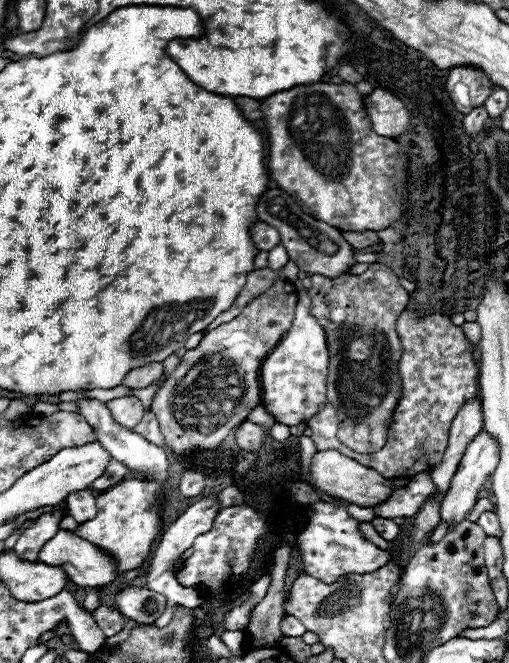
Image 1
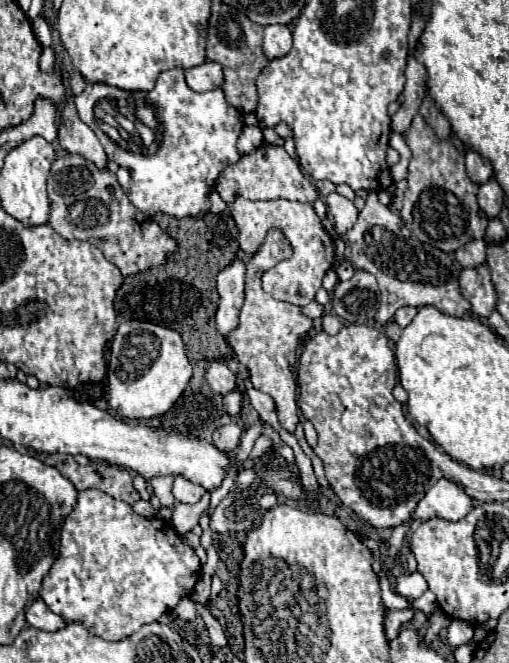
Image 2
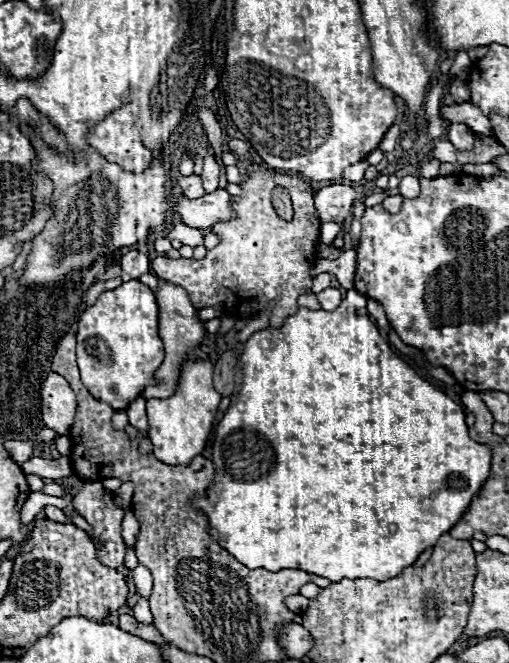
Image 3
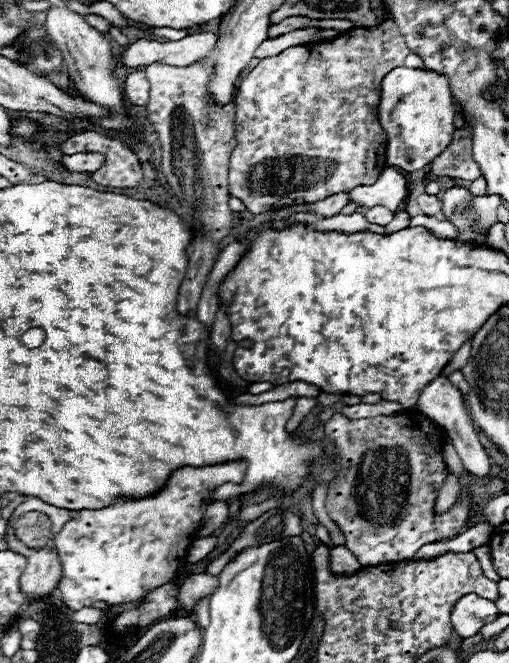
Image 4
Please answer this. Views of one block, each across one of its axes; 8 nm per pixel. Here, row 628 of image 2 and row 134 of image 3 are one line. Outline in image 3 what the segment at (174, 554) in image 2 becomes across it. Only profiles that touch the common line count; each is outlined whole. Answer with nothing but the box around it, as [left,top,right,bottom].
[86,104,152,172]

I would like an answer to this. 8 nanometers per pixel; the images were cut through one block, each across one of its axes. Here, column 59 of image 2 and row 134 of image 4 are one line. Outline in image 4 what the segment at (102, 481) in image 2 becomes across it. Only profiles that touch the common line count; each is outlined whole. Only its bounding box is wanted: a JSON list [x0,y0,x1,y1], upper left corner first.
[430,128,482,182]

